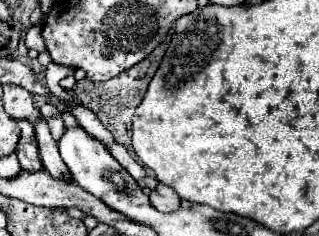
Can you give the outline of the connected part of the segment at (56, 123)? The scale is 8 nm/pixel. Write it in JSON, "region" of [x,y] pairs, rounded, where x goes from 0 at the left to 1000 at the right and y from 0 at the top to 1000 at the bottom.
{"region":[[[176,483],[169,500],[144,500],[144,517],[157,525],[157,568],[163,568],[163,585],[169,585],[169,593],[188,593],[188,576],[194,576],[201,551],[207,551],[207,534],[201,534],[201,517],[194,517],[194,492]]]}

